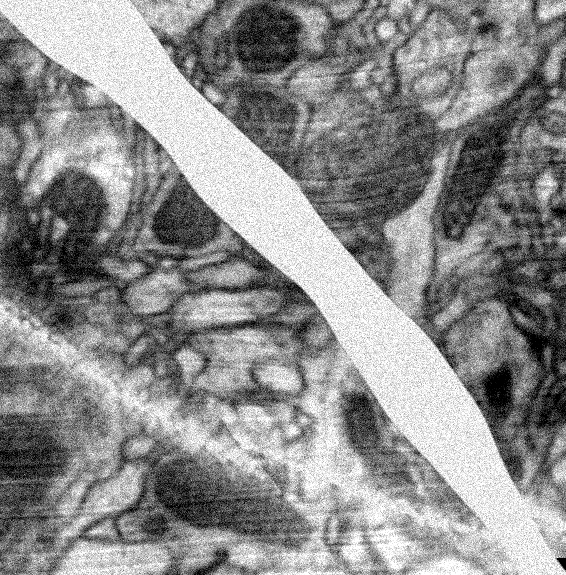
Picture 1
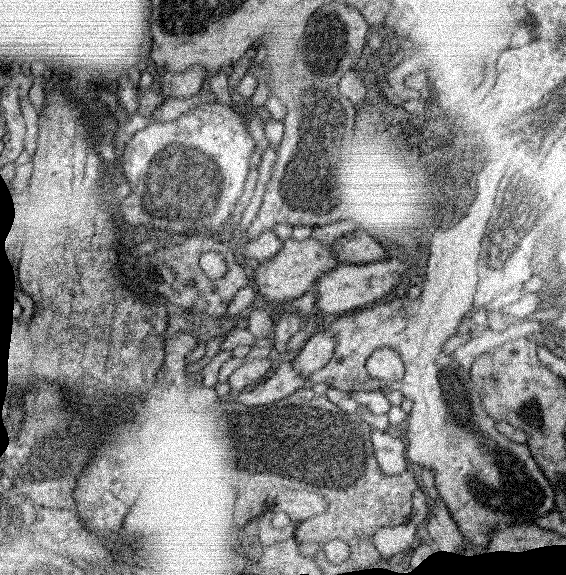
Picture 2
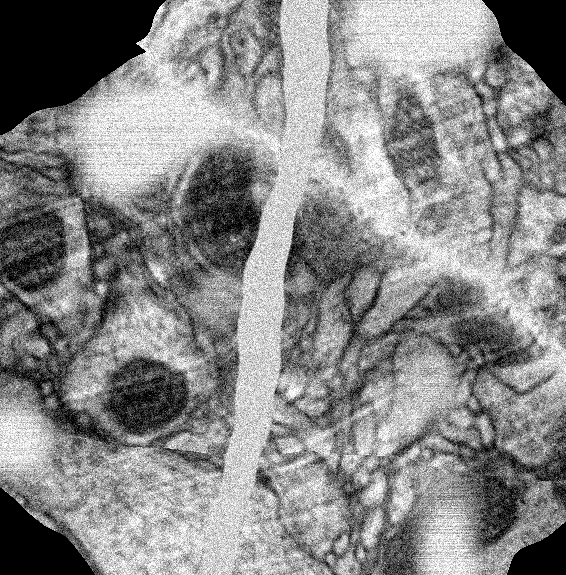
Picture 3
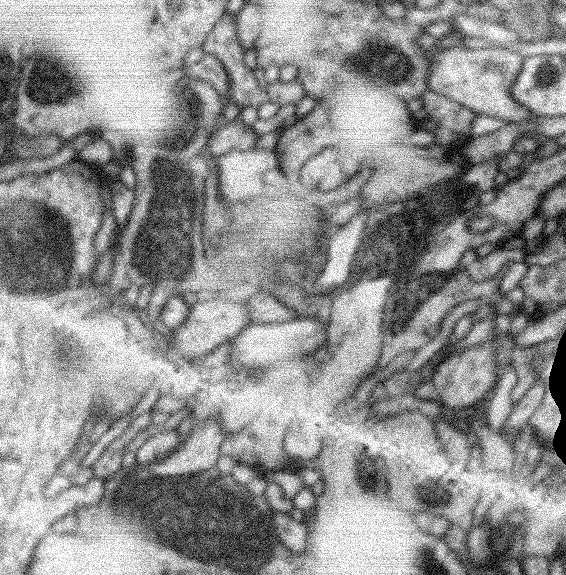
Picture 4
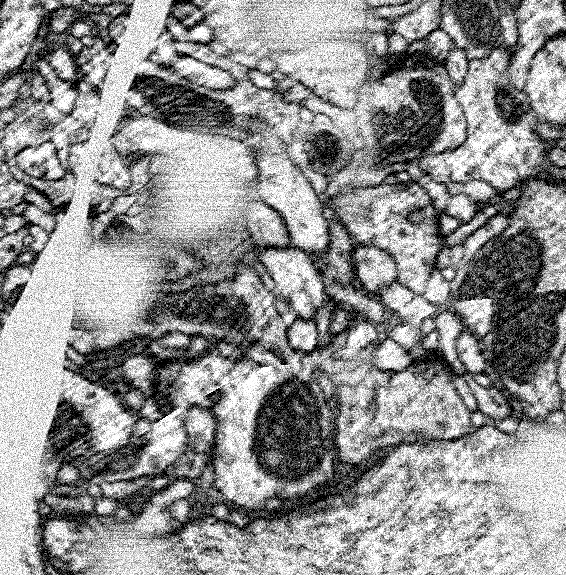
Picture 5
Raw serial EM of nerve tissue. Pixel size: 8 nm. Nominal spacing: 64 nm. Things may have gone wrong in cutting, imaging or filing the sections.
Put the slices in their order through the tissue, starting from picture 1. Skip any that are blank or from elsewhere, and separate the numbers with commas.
1, 2, 4, 5, 3

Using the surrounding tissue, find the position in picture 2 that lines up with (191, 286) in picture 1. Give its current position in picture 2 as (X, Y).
(324, 263)

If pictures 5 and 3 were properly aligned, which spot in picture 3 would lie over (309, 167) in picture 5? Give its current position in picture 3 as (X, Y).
(442, 284)

